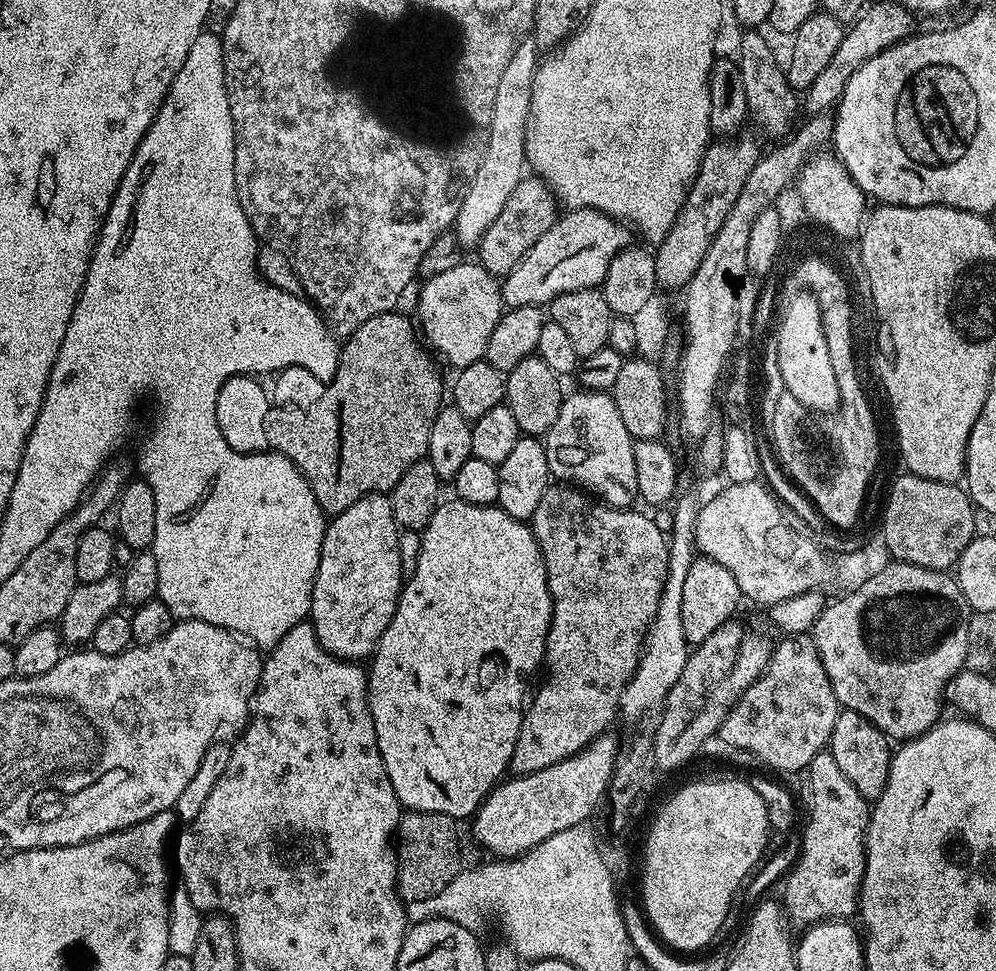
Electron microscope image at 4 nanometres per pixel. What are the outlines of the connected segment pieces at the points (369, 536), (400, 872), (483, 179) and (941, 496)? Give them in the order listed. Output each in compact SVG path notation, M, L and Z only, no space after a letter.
M369 492L367 496L358 498L354 506L346 506L342 514L327 521L312 587L310 622L318 634L318 642L322 642L324 649L339 660L367 661L375 653L377 642L394 618L402 587L400 533L388 496L379 492Z
M404 810L396 824L394 847L396 850L396 893L405 905L434 898L462 870L460 864L460 836L456 833L457 821L437 812Z
M524 39L514 50L514 58L510 58L510 66L506 66L502 82L498 82L498 98L494 98L494 114L490 118L490 138L486 154L482 158L482 166L478 166L478 174L472 176L470 186L464 192L462 206L456 215L454 228L461 245L479 245L482 234L490 230L490 226L494 226L494 218L498 218L502 206L506 206L514 186L525 179L528 117L532 115L530 98L538 67L536 52L538 53L538 45L535 39Z
M903 474L892 484L888 501L884 504L884 534L882 541L888 548L889 557L902 564L917 564L923 568L948 570L959 560L962 550L977 535L977 509L971 497L959 483L934 482L911 474Z

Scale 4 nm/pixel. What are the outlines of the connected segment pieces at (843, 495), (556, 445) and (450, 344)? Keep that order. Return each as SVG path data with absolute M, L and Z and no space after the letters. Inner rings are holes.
M828 312L828 328L832 340L826 340L830 350L830 360L836 360L834 378L840 376L840 407L834 412L812 412L794 394L783 391L775 403L773 420L770 423L772 449L780 461L789 480L811 500L816 511L829 525L837 524L840 530L851 529L852 523L860 516L868 483L876 472L882 446L873 435L872 420L869 420L864 385L858 375L858 360L852 357L852 324L845 315L836 320L836 312Z
M577 391L565 395L558 422L543 437L549 473L612 508L632 508L638 500L632 435L622 426L618 406L607 391Z
M458 262L443 274L427 277L420 288L420 301L416 304L417 317L415 316L415 319L418 321L419 331L422 333L427 347L433 353L440 352L439 359L441 361L444 359L452 370L465 368L484 359L486 342L490 342L490 334L494 334L494 326L498 326L500 317L506 308L505 302L500 296L501 281L497 277L491 276L478 262L464 263Z

